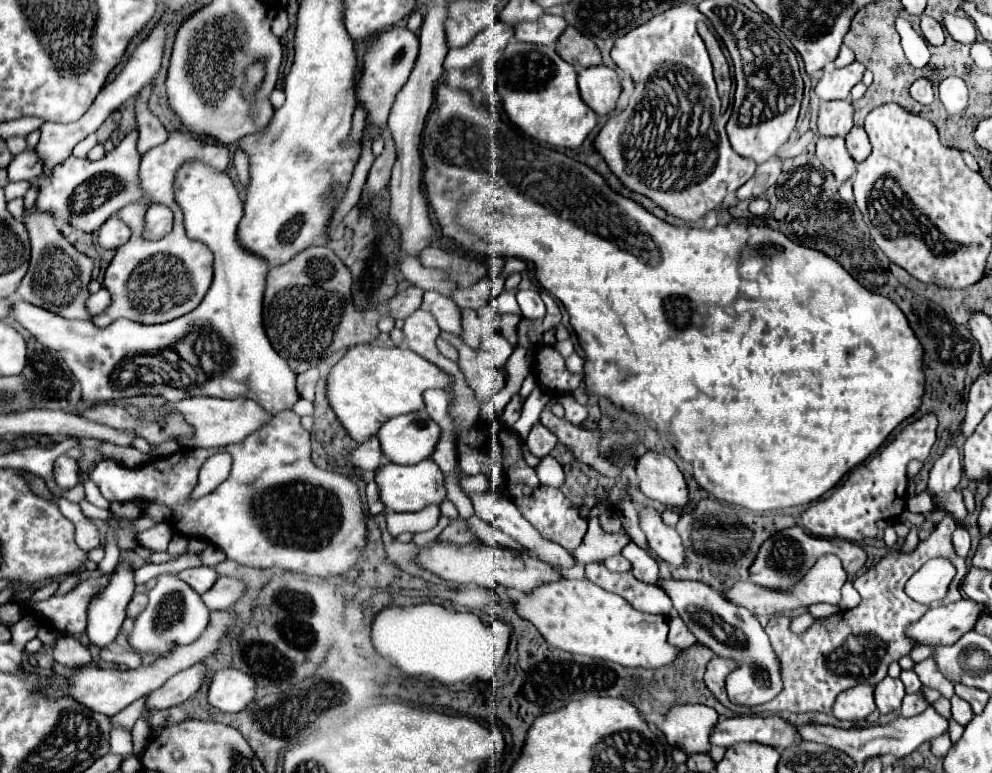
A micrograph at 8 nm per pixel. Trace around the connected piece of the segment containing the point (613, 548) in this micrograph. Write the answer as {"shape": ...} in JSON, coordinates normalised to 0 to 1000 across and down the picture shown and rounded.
{"shape":[[[601,652],[594,664],[594,687],[590,692],[590,700],[578,713],[580,721],[584,721],[584,728],[606,728],[618,718],[624,718],[626,710],[636,700],[636,695],[626,684],[622,690],[610,690],[606,684],[603,669],[605,665],[616,660],[607,652]]]}

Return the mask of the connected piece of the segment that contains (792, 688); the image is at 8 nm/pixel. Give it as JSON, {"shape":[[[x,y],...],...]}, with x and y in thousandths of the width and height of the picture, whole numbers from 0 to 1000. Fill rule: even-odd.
{"shape":[[[951,669],[945,679],[943,687],[932,697],[926,700],[926,705],[918,715],[908,715],[906,710],[898,710],[892,721],[884,726],[884,731],[876,734],[870,744],[862,749],[862,759],[868,767],[870,777],[856,790],[848,790],[844,796],[832,798],[832,801],[822,801],[822,806],[814,814],[809,821],[801,821],[795,814],[795,798],[793,796],[781,796],[771,816],[777,827],[777,837],[785,853],[787,863],[787,878],[789,878],[789,891],[781,902],[781,907],[775,907],[771,912],[763,915],[747,915],[739,912],[733,904],[731,894],[731,878],[737,868],[743,865],[739,853],[729,853],[721,850],[711,871],[711,884],[715,894],[737,920],[741,922],[785,922],[785,920],[799,920],[799,922],[811,922],[811,920],[826,920],[826,922],[838,922],[838,915],[844,904],[846,897],[852,891],[858,891],[862,886],[884,886],[890,876],[894,876],[894,863],[900,855],[906,855],[906,850],[916,847],[916,842],[922,837],[922,829],[914,821],[914,811],[922,803],[926,803],[941,783],[928,783],[920,777],[912,767],[912,754],[916,746],[936,723],[941,721],[953,721],[957,723],[965,741],[963,752],[957,757],[957,767],[947,783],[955,783],[961,777],[969,775],[969,749],[973,746],[973,723],[961,715],[959,705],[959,692],[963,687],[963,674],[959,669]]]}

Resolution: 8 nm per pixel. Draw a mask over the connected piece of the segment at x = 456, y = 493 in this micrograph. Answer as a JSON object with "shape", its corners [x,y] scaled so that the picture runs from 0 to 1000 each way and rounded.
{"shape":[[[460,614],[449,617],[451,644],[457,649],[464,669],[470,673],[478,665],[478,657],[473,643],[463,631],[462,621],[460,620]]]}

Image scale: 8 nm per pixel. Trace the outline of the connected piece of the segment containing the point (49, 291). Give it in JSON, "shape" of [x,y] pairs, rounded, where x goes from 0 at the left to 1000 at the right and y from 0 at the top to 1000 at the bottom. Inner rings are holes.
{"shape":[[[31,268],[23,276],[23,288],[27,294],[29,312],[31,312],[31,338],[25,358],[21,361],[21,369],[17,371],[17,382],[23,389],[43,397],[66,413],[92,413],[86,389],[92,382],[88,371],[96,343],[94,335],[80,327],[68,312],[68,307],[61,304],[61,299],[57,296],[57,286],[51,276]]]}

